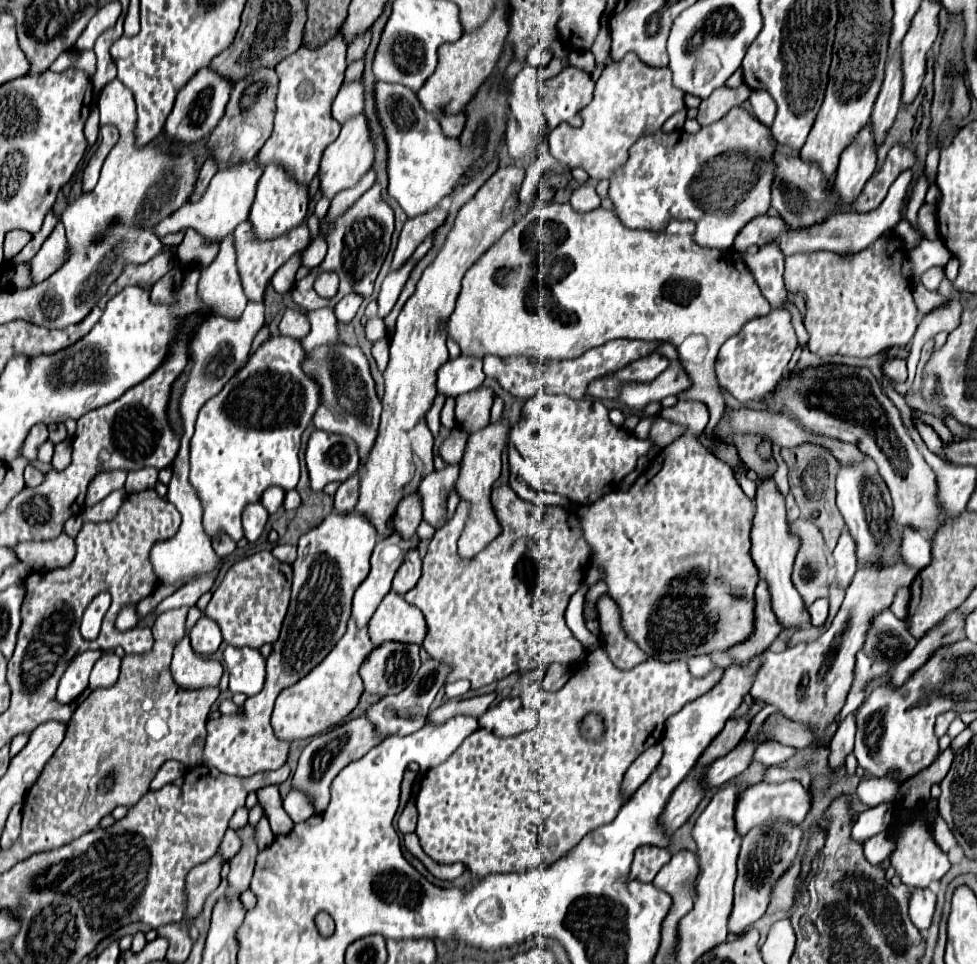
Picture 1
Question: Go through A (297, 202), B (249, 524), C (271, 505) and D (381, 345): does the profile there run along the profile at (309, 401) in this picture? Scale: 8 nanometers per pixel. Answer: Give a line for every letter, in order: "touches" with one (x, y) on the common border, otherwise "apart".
A: apart
B: touches (241, 514)
C: touches (269, 487)
D: apart

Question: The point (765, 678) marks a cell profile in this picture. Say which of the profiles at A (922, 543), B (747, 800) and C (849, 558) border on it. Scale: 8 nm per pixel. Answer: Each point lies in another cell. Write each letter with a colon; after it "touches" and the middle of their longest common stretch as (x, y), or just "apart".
A: touches (908, 564)
B: apart
C: touches (852, 577)

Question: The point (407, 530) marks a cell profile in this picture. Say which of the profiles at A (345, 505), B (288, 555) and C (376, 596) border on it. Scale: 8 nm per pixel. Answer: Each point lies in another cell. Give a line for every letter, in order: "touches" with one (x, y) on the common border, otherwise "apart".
A: apart
B: apart
C: touches (402, 535)

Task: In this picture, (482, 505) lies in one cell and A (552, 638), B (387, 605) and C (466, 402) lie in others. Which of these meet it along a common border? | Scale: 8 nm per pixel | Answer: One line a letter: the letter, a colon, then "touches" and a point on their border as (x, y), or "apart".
A: touches (464, 525)
B: apart
C: touches (479, 429)

